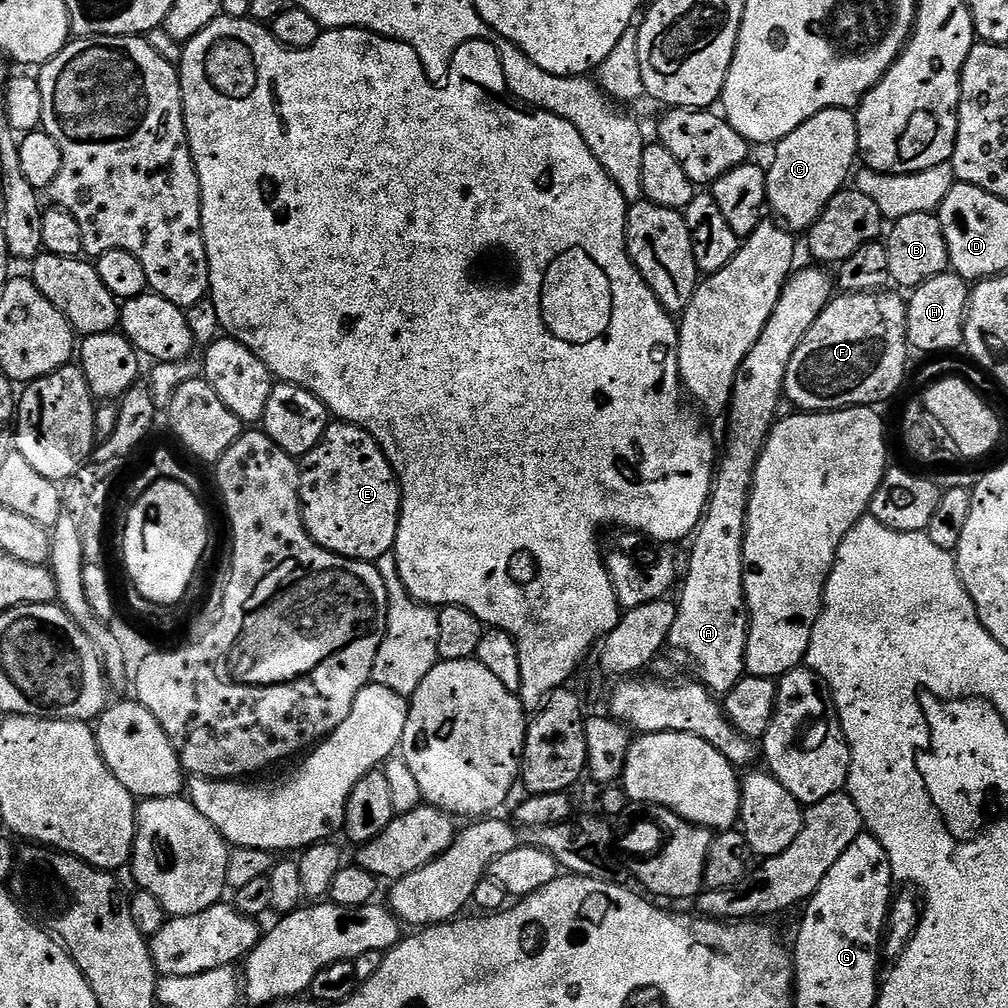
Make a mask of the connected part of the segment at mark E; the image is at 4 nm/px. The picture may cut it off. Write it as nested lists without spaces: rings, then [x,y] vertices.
[[[329,423],[318,446],[300,464],[300,516],[313,542],[339,556],[375,562],[395,549],[400,525],[400,482],[369,432],[353,424]]]

